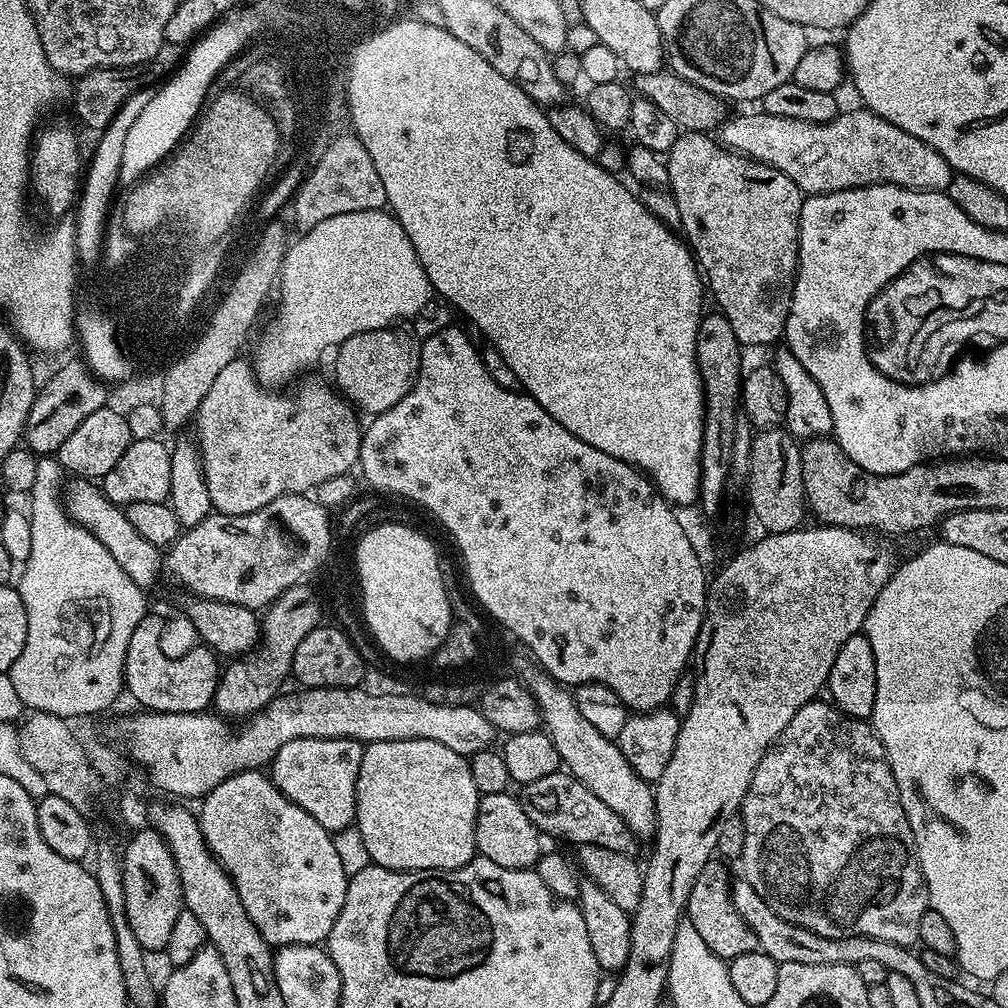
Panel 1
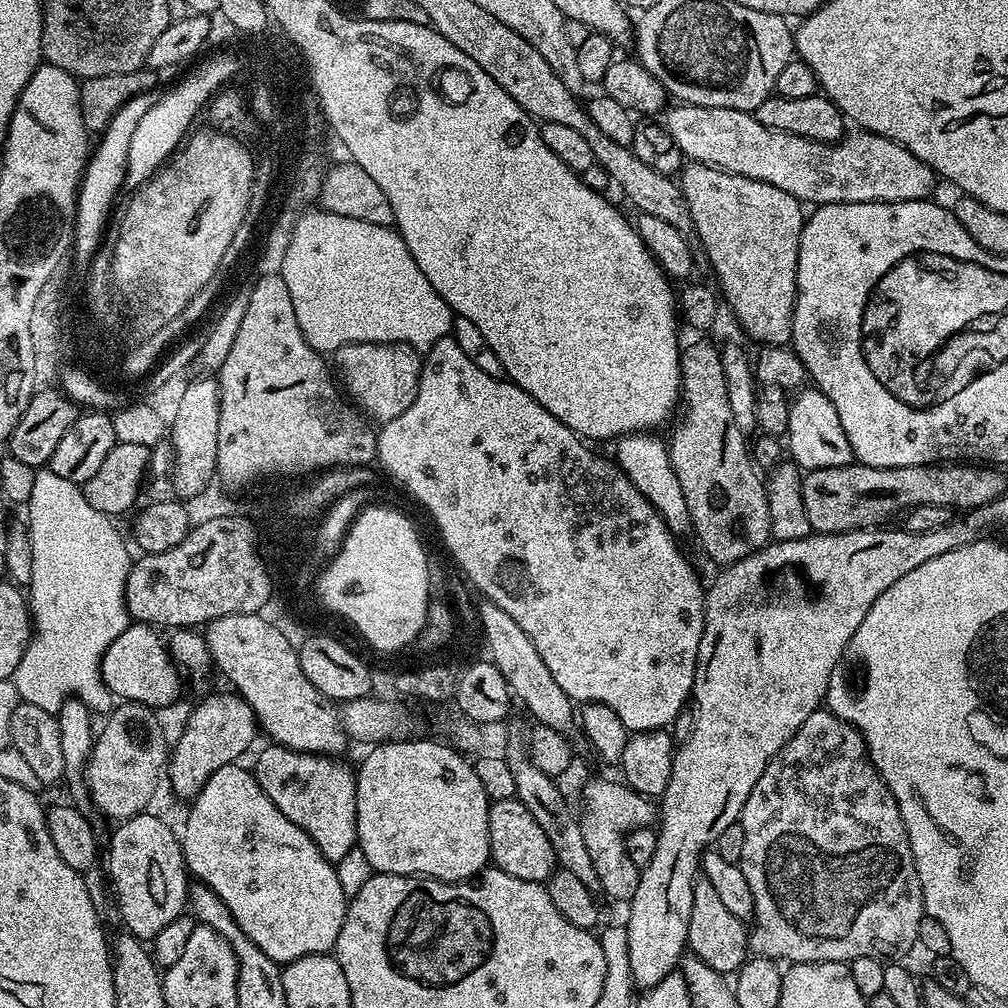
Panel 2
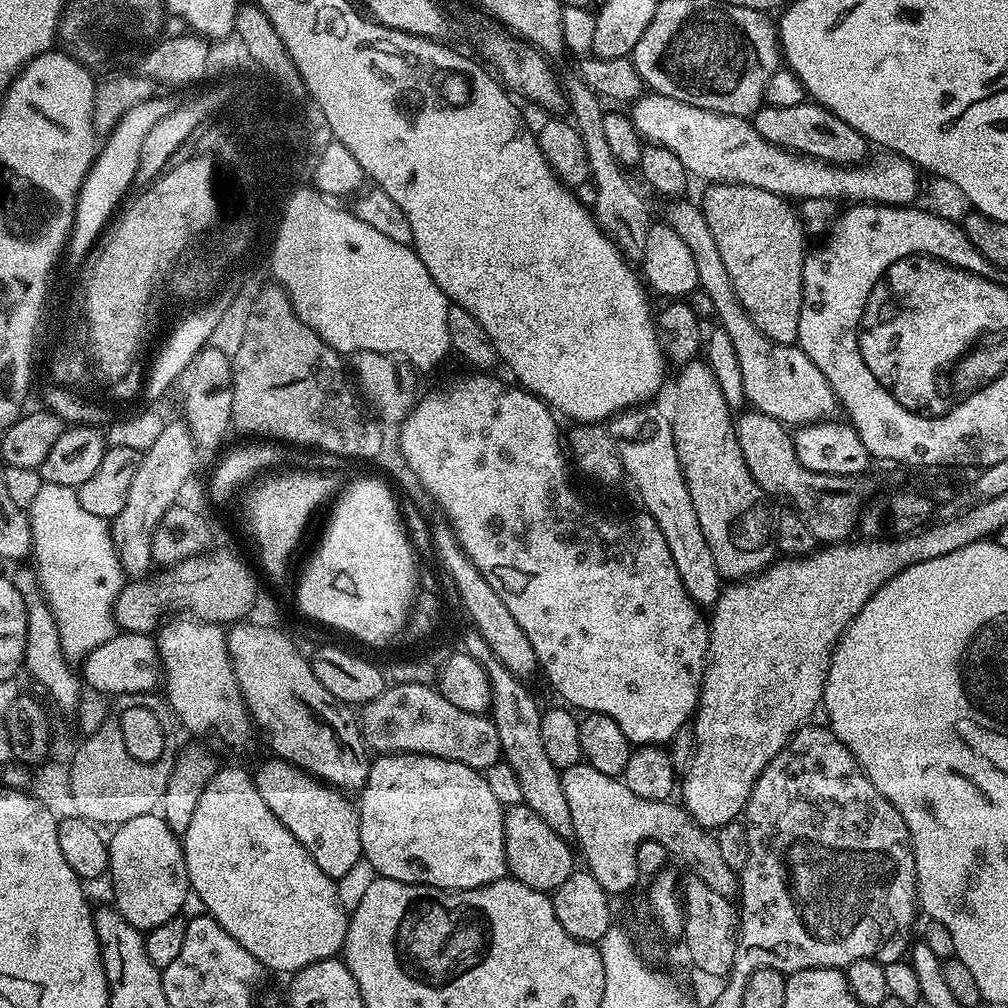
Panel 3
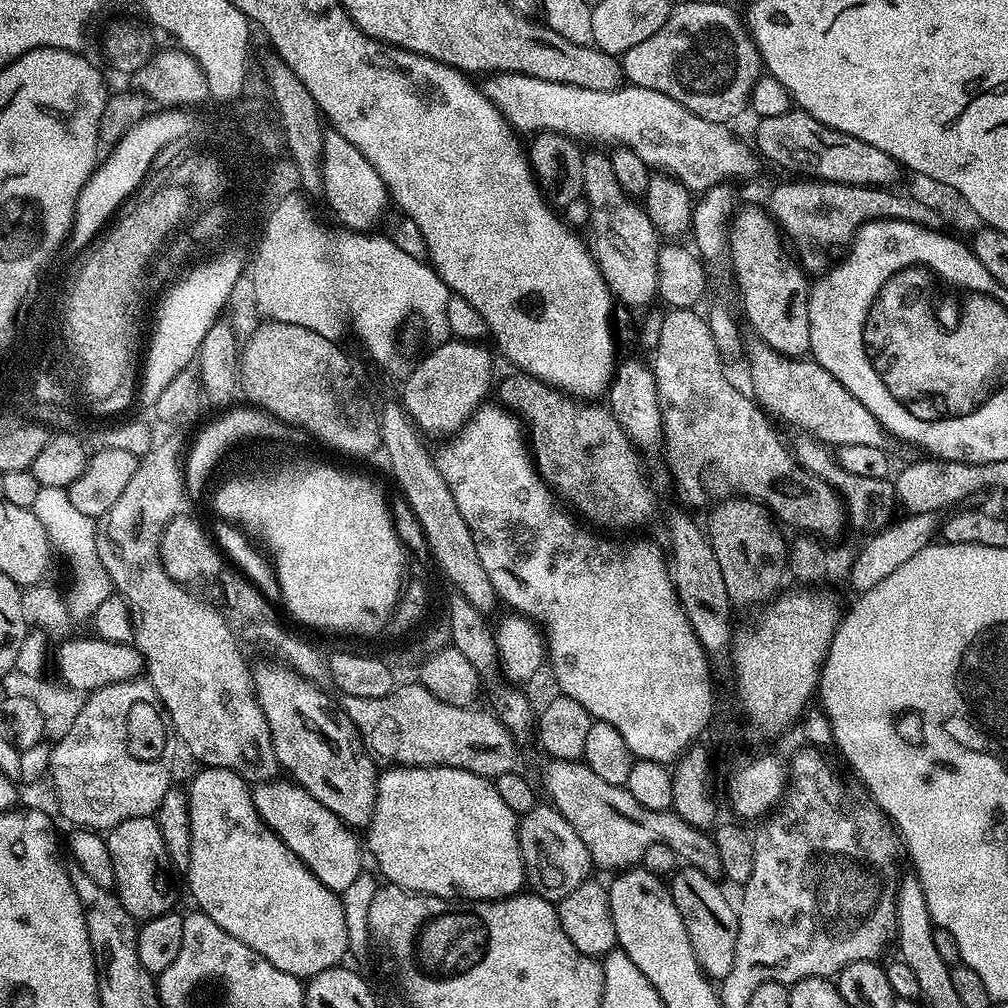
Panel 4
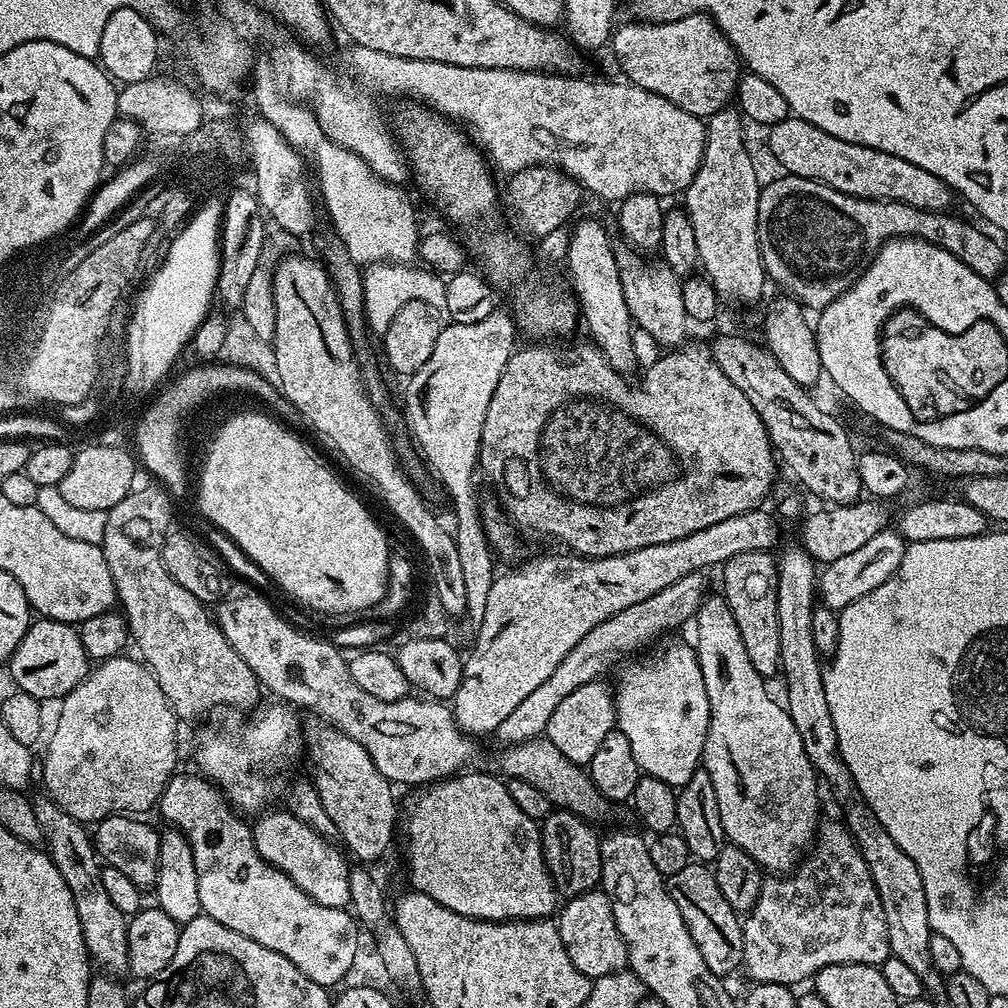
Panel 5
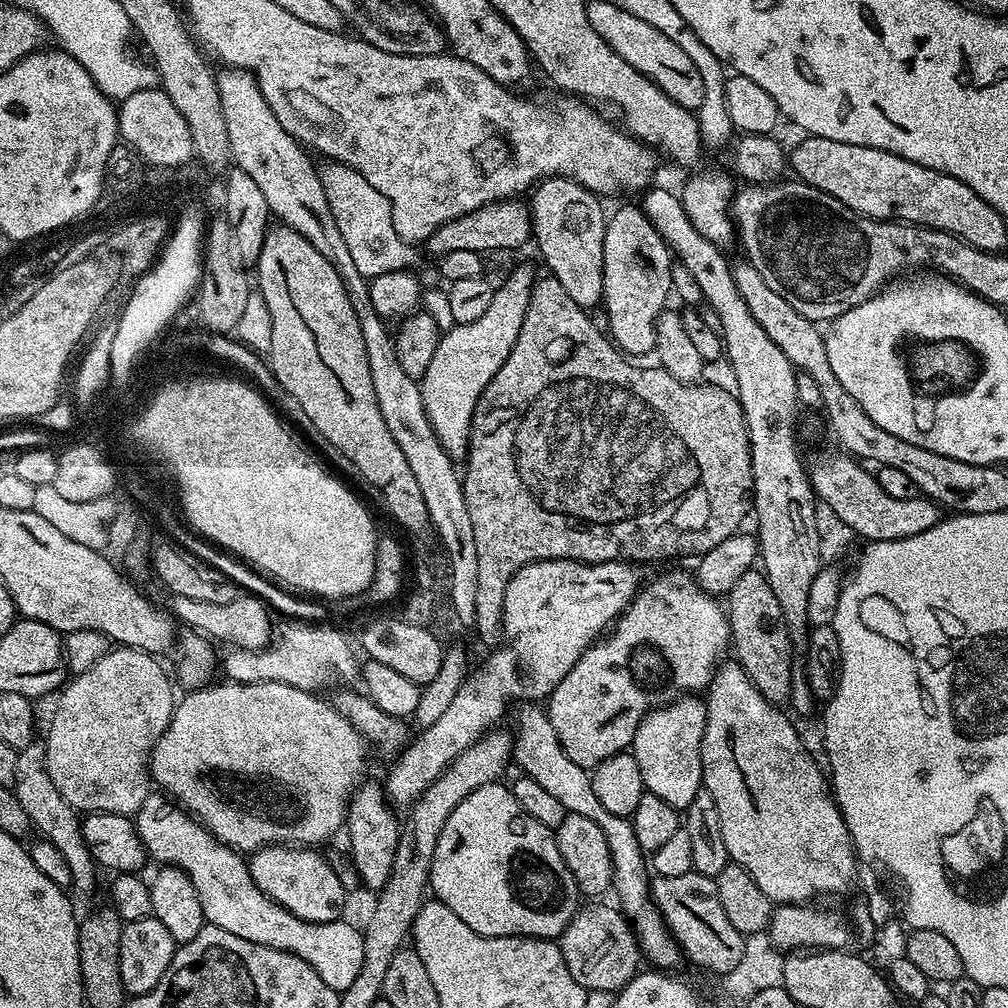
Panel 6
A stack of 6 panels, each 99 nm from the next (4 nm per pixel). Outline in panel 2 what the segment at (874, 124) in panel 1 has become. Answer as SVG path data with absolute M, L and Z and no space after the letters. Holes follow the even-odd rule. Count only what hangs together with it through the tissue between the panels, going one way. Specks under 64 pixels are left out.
M683 102L675 106L663 113L662 123L675 147L689 161L770 182L770 186L786 190L808 206L927 200L938 183L936 173L922 158L914 158L906 146L876 132L856 130L853 136L845 135L835 144L823 144L798 134L770 130L750 112Z

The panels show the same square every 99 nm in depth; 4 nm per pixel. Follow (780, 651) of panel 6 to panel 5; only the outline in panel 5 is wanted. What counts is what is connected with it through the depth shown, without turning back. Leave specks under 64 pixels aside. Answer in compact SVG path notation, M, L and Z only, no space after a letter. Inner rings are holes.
M761 550L747 552L746 554L734 554L722 565L724 572L724 589L722 595L734 614L734 622L738 622L738 631L742 634L742 643L746 645L746 655L750 657L750 663L754 670L765 678L771 678L780 672L780 647L778 646L778 574L776 566L777 557L771 551Z

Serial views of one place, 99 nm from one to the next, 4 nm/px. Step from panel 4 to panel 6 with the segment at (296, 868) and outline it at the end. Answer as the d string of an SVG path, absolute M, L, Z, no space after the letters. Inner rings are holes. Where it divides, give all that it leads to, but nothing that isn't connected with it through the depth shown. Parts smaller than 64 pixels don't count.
M150 794L146 802L134 814L134 823L138 830L138 838L142 838L144 848L149 857L164 866L181 868L194 884L194 890L198 894L198 902L202 902L202 914L205 921L222 930L230 930L230 934L238 934L238 938L246 938L246 942L254 942L262 946L270 946L274 950L282 950L302 958L316 971L318 978L326 982L335 992L342 993L358 978L358 970L362 970L362 958L364 957L364 934L359 927L347 924L344 918L315 924L300 920L290 910L286 910L281 904L276 904L268 899L266 894L258 890L258 886L250 878L248 861L235 848L228 848L220 840L215 840L207 830L196 820L188 815L175 800L167 795Z

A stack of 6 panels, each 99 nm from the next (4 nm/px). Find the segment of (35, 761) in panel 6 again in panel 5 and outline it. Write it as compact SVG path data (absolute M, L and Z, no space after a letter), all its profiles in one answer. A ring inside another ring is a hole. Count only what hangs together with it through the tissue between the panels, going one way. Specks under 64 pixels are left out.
M40 794L32 800L34 818L38 818L38 826L44 831L44 844L54 866L58 866L58 874L66 878L66 886L70 886L70 894L74 898L74 910L78 910L78 922L82 926L82 938L86 942L91 963L97 969L108 974L128 972L128 922L114 904L113 899L106 894L102 886L102 861L96 854L96 846L83 823L75 820L62 806L52 801L51 796Z

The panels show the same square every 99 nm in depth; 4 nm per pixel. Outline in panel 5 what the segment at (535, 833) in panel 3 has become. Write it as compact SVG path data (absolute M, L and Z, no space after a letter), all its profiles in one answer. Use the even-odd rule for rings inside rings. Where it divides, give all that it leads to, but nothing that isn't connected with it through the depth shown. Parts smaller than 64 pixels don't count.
M553 810L540 824L544 861L561 897L571 898L583 892L591 892L601 883L601 837L592 828L595 827L583 816L575 816L572 812L563 810Z

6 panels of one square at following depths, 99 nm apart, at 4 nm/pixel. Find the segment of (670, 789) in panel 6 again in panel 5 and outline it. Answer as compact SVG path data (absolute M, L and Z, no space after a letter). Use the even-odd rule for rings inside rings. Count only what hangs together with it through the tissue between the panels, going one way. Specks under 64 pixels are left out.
M668 644L660 653L656 660L644 660L640 668L628 668L624 672L624 677L614 684L614 699L616 701L616 728L626 734L626 738L632 740L632 749L634 750L634 762L640 764L641 773L662 778L674 789L679 789L692 775L698 771L698 758L704 755L704 733L706 725L710 722L710 702L704 699L704 683L702 682L702 670L696 666L696 653L690 650L684 644Z

